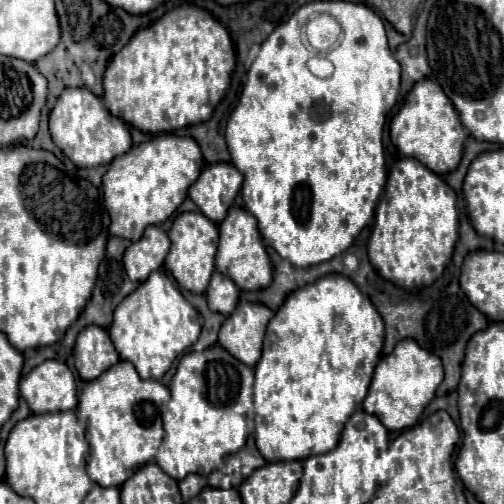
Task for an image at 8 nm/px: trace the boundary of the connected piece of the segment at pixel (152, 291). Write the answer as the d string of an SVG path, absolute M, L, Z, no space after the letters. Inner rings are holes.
M161 270L151 272L149 278L115 308L115 318L109 328L119 356L129 360L143 380L159 380L171 368L175 358L199 338L199 332L199 312L183 298L179 288Z

